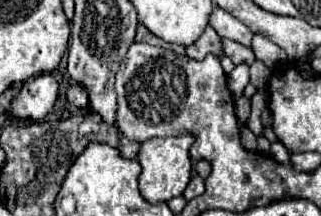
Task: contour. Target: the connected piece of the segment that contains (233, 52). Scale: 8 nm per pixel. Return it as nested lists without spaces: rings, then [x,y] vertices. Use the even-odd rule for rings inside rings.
[[[222,39],[222,53],[228,55],[234,63],[252,63],[256,59],[250,47],[244,47],[230,39]]]

